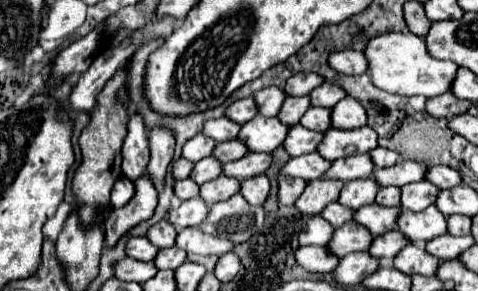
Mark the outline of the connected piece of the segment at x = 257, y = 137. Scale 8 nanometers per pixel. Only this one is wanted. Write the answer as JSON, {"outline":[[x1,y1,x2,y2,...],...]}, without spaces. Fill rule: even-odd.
{"outline":[[256,116,250,122,242,124,238,140,244,142,250,152,270,154,284,142,286,134,288,134,288,126,282,126,278,118]]}

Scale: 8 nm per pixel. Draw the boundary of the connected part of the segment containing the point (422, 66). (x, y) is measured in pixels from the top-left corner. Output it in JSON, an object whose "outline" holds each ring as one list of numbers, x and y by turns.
{"outline":[[386,32,382,36,370,38,364,48,364,56,368,60,368,74,374,86,400,96,422,94,432,98,444,94,450,90,450,78,454,78,454,70,458,70,454,62,430,58,430,54,426,54,424,40,410,32]]}

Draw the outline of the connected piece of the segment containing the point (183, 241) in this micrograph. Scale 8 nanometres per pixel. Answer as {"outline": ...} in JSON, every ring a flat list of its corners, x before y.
{"outline":[[184,228,178,232,176,236,176,246,184,252,192,252,192,254,226,254,234,248,232,242,226,242,222,238,214,238,210,234,204,234,200,228]]}

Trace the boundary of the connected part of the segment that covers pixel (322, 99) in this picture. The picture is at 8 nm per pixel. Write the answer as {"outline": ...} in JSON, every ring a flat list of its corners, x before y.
{"outline":[[324,82,310,92,310,104,322,106,322,108,334,108,344,96,346,96,346,92,340,86]]}

